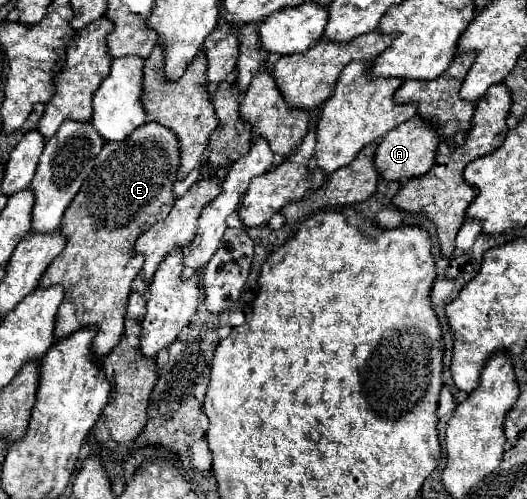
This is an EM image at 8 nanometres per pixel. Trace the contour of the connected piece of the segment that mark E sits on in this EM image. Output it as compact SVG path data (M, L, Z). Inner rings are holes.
M155 122L139 126L127 140L103 144L91 176L87 176L83 188L63 214L61 234L67 244L41 278L43 288L53 284L65 288L65 298L55 320L55 340L95 326L97 336L91 350L97 358L105 358L119 344L131 284L143 266L143 256L135 254L133 244L141 232L171 212L177 168L179 144L175 134Z

